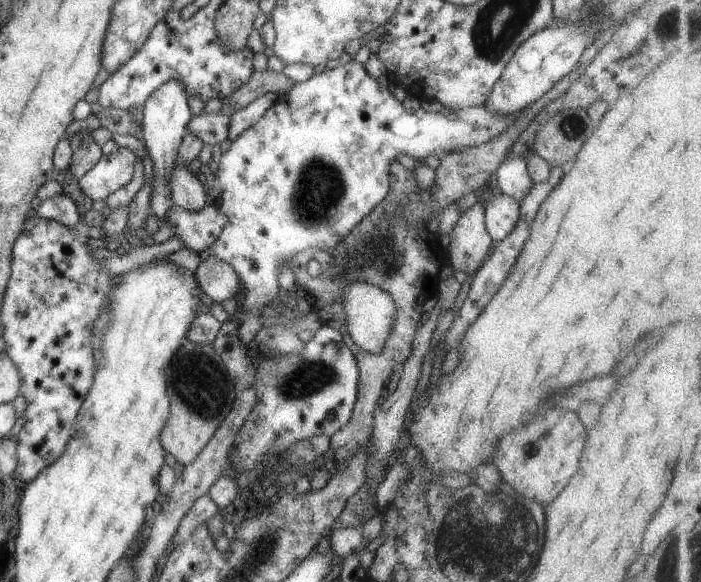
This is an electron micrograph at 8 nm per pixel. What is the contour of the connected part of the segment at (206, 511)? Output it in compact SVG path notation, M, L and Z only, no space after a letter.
M207 493L202 494L192 504L192 508L181 517L175 529L174 535L170 538L173 546L180 545L192 533L192 530L197 528L201 523L217 513L217 505L213 503Z

